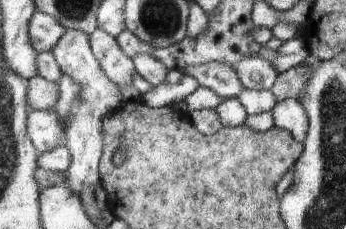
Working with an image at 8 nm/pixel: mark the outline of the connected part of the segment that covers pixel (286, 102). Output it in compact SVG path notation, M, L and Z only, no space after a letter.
M292 97L278 101L271 109L273 126L288 130L298 142L306 139L308 133L308 116L304 107Z

